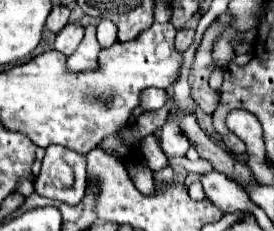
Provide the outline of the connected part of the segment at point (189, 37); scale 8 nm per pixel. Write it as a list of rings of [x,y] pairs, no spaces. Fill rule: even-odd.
[[[179,30],[177,32],[177,38],[175,38],[177,52],[185,52],[193,44],[193,36],[195,36],[193,30]]]

